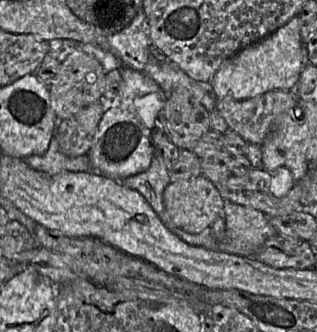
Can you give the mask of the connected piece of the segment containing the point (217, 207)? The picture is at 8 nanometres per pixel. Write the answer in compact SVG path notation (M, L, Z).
M203 175L171 182L163 200L174 225L190 234L201 233L223 215L224 199L217 186Z

